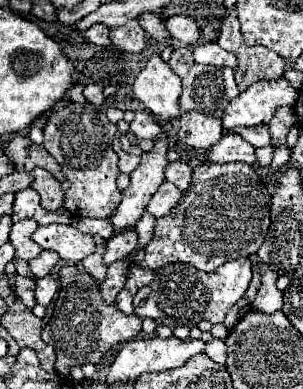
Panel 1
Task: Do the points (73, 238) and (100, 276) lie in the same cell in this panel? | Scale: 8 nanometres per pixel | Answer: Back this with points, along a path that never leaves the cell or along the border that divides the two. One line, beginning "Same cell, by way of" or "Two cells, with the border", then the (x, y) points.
Two cells, with the border (80, 264), (86, 256), (89, 256), (90, 254), (93, 254), (95, 252), (95, 241), (93, 237)

